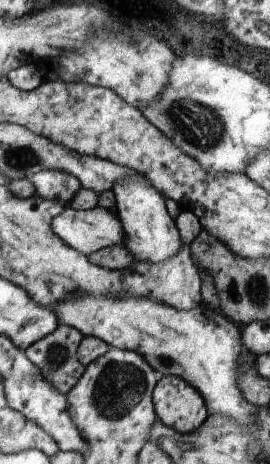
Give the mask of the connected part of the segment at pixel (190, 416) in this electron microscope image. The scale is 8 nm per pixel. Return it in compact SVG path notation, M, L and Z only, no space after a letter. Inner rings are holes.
M175 375L160 377L153 389L157 419L180 433L200 430L209 417L202 394Z

